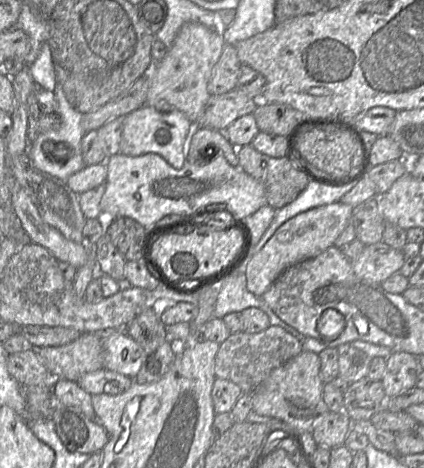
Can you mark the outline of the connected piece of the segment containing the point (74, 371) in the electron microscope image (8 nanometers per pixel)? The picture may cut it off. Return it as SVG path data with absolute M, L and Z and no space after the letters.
M81 334L66 345L35 350L55 378L77 382L84 374L104 367L103 343L99 334Z

